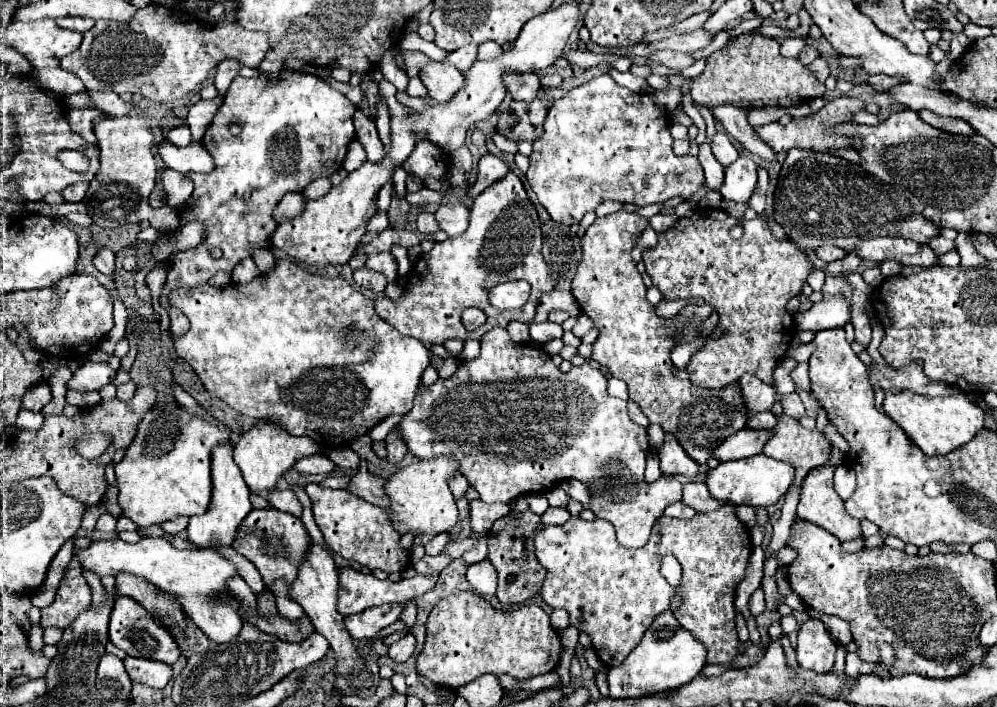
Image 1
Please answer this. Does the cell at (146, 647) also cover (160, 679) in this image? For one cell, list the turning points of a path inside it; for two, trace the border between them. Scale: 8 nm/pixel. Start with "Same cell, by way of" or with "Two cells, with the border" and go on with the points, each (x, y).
Two cells, with the border (127, 655), (138, 658), (145, 658), (148, 660), (157, 660), (158, 662), (163, 662), (164, 664), (170, 665), (172, 667)

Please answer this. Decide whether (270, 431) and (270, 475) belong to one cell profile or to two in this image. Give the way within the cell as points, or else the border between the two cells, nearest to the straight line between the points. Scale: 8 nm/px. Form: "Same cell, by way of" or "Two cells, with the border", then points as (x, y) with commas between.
Same cell, by way of (267, 457)

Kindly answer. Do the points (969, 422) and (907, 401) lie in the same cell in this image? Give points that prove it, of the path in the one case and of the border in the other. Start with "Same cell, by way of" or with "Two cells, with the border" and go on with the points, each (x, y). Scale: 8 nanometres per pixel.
Same cell, by way of (937, 415)

